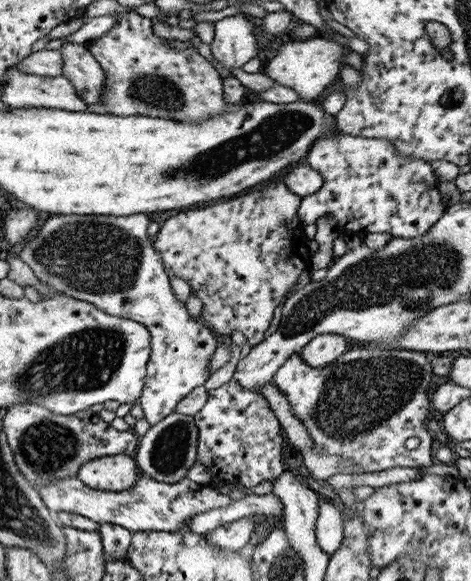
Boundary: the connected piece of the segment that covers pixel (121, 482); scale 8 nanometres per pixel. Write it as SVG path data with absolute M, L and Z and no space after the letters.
M125 454L93 458L77 472L77 477L86 486L113 493L130 489L140 476L134 457Z

